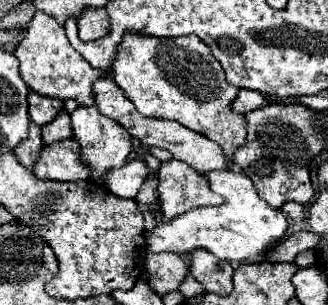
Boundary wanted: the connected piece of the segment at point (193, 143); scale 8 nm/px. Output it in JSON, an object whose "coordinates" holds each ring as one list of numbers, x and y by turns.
{"coordinates":[[99,78,93,84,93,96,95,96,95,104,97,104,99,112,103,116,119,122,133,138,139,138,143,146,165,148,165,150,169,150,173,154,175,160,187,162,191,168,195,168,201,174,207,174,211,170,227,170,227,160,225,160,225,154,223,154,219,144,211,142,203,134,187,130,179,122,169,122,169,120,161,120,161,118,145,118,145,116,141,116,135,110,135,106,125,98,123,90,113,82,113,78]]}

